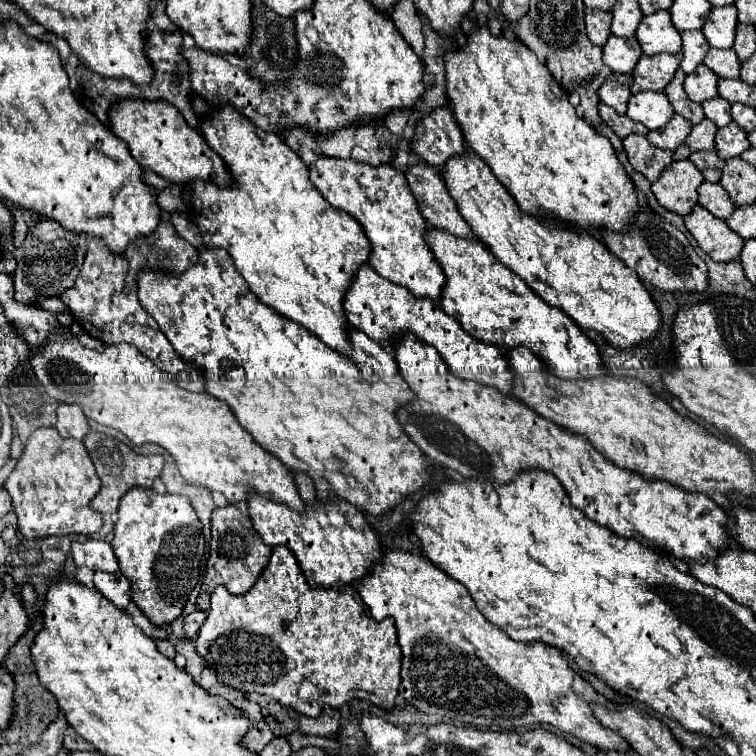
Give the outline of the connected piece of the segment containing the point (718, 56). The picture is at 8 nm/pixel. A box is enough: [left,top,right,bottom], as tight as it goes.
[704,49,740,79]

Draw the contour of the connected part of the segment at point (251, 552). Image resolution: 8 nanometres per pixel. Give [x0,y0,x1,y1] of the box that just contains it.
[196,505,272,609]

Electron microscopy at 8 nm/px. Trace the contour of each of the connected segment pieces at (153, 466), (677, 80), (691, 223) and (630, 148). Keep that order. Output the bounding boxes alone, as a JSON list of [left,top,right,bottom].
[[84,431,164,513],[664,69,704,123],[684,205,744,261],[624,135,672,183]]

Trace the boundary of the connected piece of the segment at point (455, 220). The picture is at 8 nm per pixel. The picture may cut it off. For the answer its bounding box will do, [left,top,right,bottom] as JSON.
[406,165,478,239]

